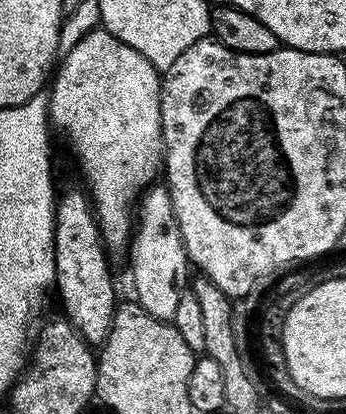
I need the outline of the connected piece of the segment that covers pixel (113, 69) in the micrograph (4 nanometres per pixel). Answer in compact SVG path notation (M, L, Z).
M95 30L84 34L84 38L80 38L80 42L76 42L76 46L72 46L72 50L65 52L61 57L60 63L57 65L56 73L53 75L52 83L48 88L48 115L53 131L55 133L62 132L67 146L70 147L71 154L74 155L75 162L78 163L79 170L82 171L83 178L86 179L87 186L85 185L85 187L88 189L94 214L98 217L98 229L102 231L102 239L107 249L114 250L114 248L122 247L122 249L125 249L132 240L132 209L135 207L136 201L141 197L143 191L157 181L154 180L157 176L159 179L160 173L164 168L162 76L159 69L154 68L152 62L148 62L148 58L144 58L144 54L132 50L132 46L120 42L120 38L116 38L108 31Z

